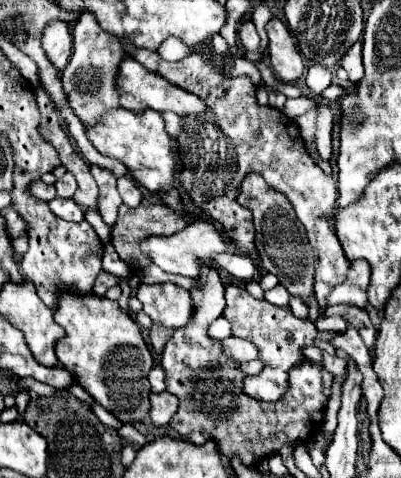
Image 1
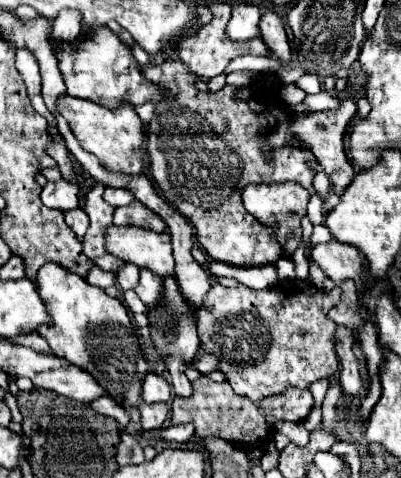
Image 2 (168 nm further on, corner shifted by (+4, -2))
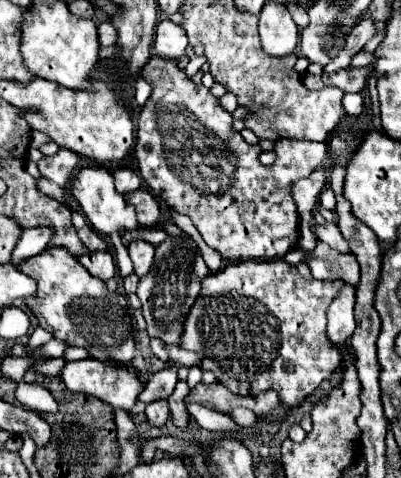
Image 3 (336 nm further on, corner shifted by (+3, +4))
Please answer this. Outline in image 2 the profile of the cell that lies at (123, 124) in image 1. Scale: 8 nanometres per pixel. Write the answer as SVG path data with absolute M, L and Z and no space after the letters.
M65 94L61 96L61 100L57 100L57 110L69 122L69 128L79 140L81 148L85 152L95 154L97 160L101 160L103 168L123 174L141 174L143 170L141 144L145 142L145 132L141 130L143 122L131 104L121 104L121 108L109 110L101 108L99 104L93 104L91 100L79 100Z

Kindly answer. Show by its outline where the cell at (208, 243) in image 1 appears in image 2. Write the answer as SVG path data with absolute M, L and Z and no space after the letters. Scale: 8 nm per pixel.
M109 226L105 234L105 242L109 252L119 256L125 262L149 268L159 276L167 276L175 272L175 262L171 254L171 242L167 232L149 232L133 226Z

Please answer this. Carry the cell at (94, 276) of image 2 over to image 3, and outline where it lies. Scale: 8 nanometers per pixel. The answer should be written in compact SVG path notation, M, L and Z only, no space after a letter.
M90 252L80 258L80 264L96 278L100 280L110 280L114 278L114 258L110 252Z

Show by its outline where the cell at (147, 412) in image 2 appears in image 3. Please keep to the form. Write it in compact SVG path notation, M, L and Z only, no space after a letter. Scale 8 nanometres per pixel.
M162 400L162 402L150 402L146 404L146 418L152 426L164 426L166 420L170 418L170 410L168 410L168 402Z

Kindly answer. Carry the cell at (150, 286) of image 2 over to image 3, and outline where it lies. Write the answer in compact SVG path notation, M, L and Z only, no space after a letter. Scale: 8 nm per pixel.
M132 240L128 244L128 252L134 262L134 274L138 278L144 278L152 270L152 264L154 264L154 246L144 240Z

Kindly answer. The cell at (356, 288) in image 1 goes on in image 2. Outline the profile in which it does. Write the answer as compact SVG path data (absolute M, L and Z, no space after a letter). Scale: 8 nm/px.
M331 240L325 244L317 244L313 248L311 256L333 282L341 282L347 278L355 280L357 290L361 294L363 258L361 258L361 252L357 252L357 248L353 248L349 244L341 244L337 240Z

